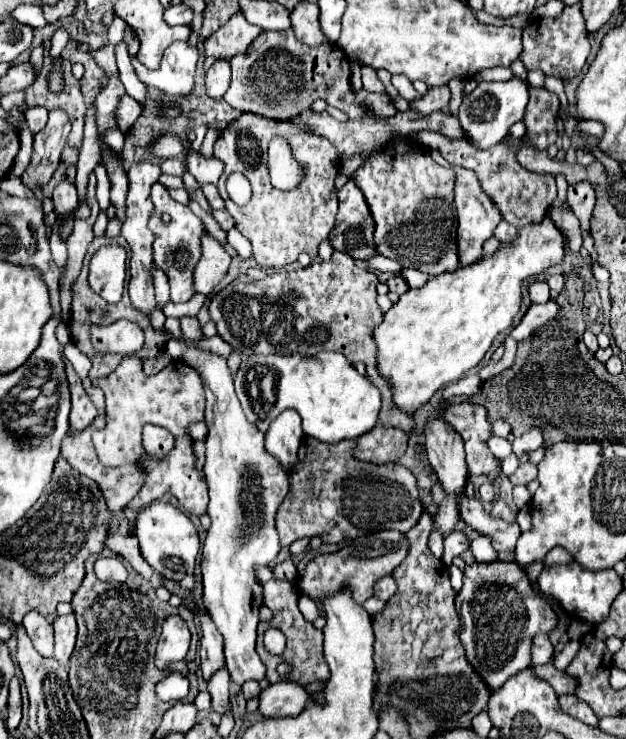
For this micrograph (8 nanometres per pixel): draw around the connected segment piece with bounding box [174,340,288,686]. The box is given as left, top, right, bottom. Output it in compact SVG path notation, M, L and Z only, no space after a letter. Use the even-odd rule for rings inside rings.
M179 340L178 342L184 352L182 352L181 360L174 361L184 362L184 364L196 368L196 370L200 372L200 376L202 376L204 390L206 390L206 418L204 418L204 420L206 420L206 424L208 424L208 438L206 438L206 464L204 464L204 474L206 474L206 482L208 482L208 490L210 490L208 516L212 518L212 524L210 524L210 528L208 528L208 532L206 532L206 540L204 540L204 548L202 548L202 559L200 562L202 582L204 582L204 608L208 610L208 614L212 616L216 628L218 628L220 634L224 636L224 656L226 656L226 666L228 666L230 678L232 678L236 684L242 686L244 682L248 682L249 680L259 682L264 679L266 675L266 668L264 668L262 660L260 660L259 655L256 650L254 650L254 644L256 644L256 626L258 626L258 622L260 622L260 620L258 620L258 610L260 610L260 606L262 606L262 584L254 578L252 566L254 566L254 564L268 566L268 564L276 558L276 554L280 552L280 542L278 542L278 534L276 534L276 528L274 528L274 514L276 514L278 506L282 504L284 496L288 494L288 474L286 474L284 468L280 468L280 464L276 462L276 458L272 458L272 456L266 452L266 448L264 448L264 434L260 434L260 432L252 426L252 422L248 422L248 418L244 416L242 406L240 406L240 402L238 402L236 394L234 394L234 382L232 382L232 374L230 374L228 366L226 366L226 358L222 358L222 356L218 356L218 354L212 354L212 352L208 352L208 350L191 348L191 346Z

